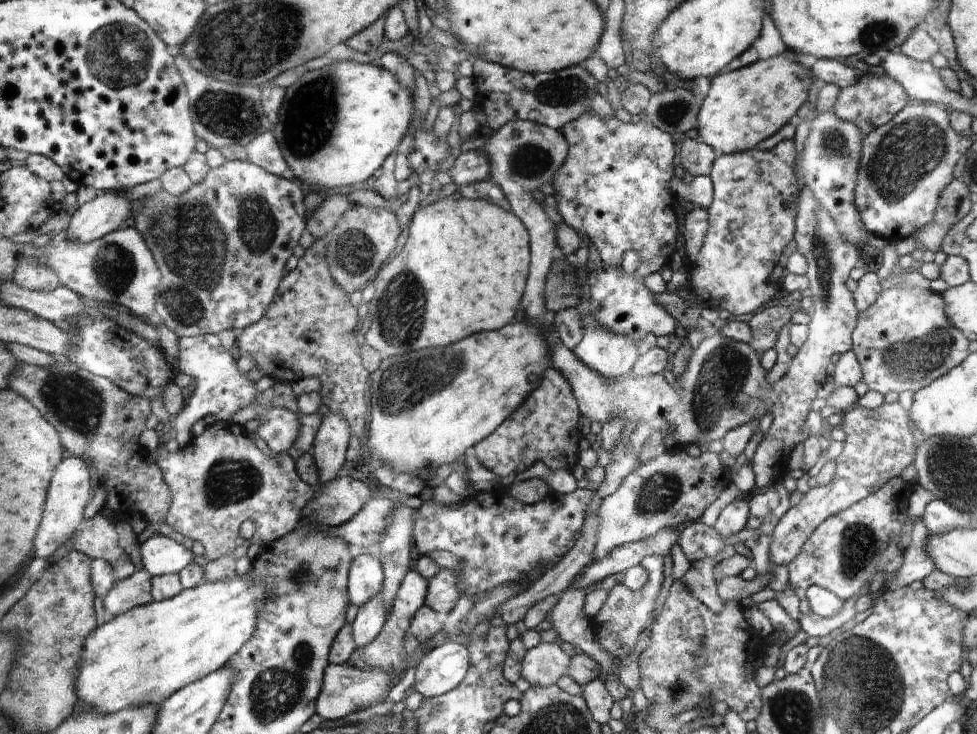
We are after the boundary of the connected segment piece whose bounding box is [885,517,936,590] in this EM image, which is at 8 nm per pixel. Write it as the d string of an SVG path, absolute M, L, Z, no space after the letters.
M920 517L920 520L914 524L912 541L904 550L902 566L894 574L894 580L888 584L888 588L885 590L896 590L896 588L910 586L915 580L918 580L918 582L923 581L936 570L934 562L926 552L928 536L928 528L924 526L922 517Z

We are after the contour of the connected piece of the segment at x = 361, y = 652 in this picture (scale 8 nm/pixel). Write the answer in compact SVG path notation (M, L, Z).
M410 569L401 582L401 587L398 589L395 600L391 602L391 608L386 622L380 631L380 634L365 647L356 647L347 664L356 668L362 668L362 670L372 670L372 668L378 668L383 672L390 672L394 674L394 678L390 678L390 687L397 685L402 679L402 674L406 670L406 650L404 650L404 636L408 632L410 626L410 620L413 620L418 609L425 604L427 593L429 590L429 582L414 569Z

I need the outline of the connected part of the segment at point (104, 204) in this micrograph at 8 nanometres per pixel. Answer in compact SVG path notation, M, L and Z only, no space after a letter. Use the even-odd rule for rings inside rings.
M107 193L79 206L72 215L66 241L91 243L120 228L130 216L128 197Z

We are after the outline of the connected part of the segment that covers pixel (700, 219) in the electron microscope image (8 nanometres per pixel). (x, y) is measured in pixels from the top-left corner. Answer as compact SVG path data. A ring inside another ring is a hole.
M692 207L685 214L685 225L683 226L682 238L685 242L685 252L689 261L703 247L705 236L709 230L709 214L707 210L700 207Z

